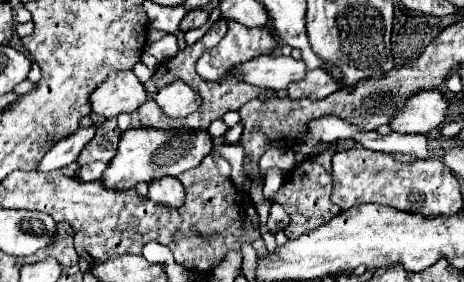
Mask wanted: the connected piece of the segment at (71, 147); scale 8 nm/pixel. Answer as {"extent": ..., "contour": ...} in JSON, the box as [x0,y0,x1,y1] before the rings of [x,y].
{"extent":[37,124,99,172],"contour":[[[99,124],[91,126],[91,128],[79,128],[75,134],[59,140],[39,162],[37,170],[39,172],[51,172],[51,170],[59,170],[63,166],[69,166],[73,162],[77,162],[77,156],[81,154],[81,150],[85,148],[85,144],[95,136]]]}

